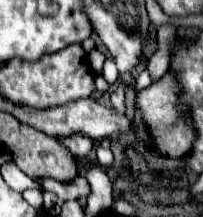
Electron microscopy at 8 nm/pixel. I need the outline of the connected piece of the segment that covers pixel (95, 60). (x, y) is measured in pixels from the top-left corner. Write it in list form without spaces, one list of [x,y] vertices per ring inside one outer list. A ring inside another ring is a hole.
[[[92,49],[92,51],[88,53],[88,57],[90,57],[90,67],[94,69],[94,73],[100,75],[100,73],[102,73],[102,65],[104,65],[104,61],[106,61],[106,55],[104,55],[102,51],[98,51],[98,49]]]

